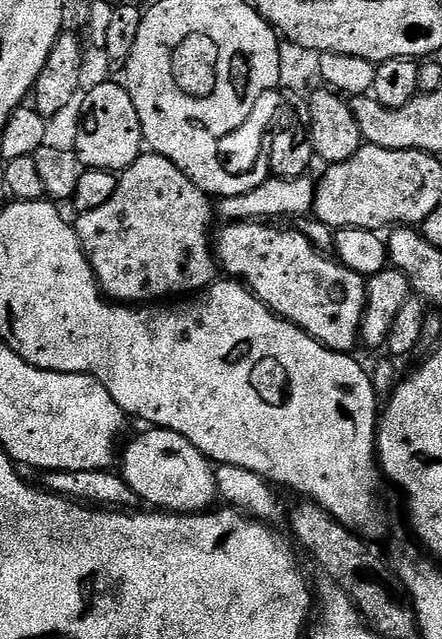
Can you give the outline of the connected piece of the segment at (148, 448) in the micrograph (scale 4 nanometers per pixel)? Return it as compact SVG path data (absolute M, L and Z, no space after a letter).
M155 427L149 428L147 431L149 433L134 438L128 446L125 444L122 449L122 465L124 461L122 476L129 487L136 492L137 498L141 502L149 501L152 504L149 506L169 513L202 513L211 510L218 501L213 462L197 451L180 433Z

